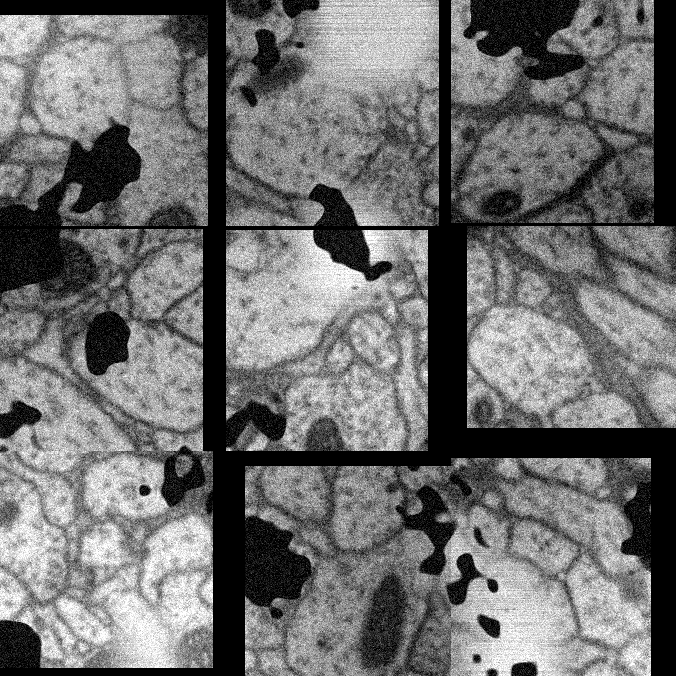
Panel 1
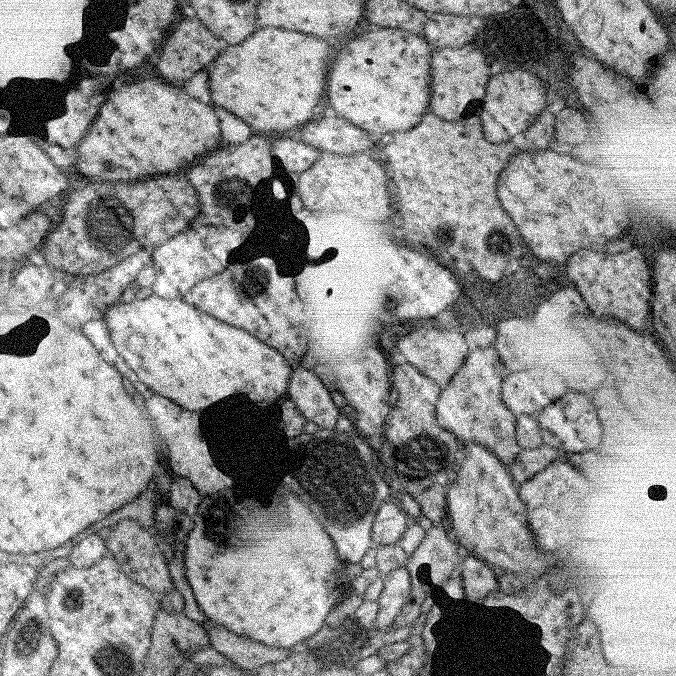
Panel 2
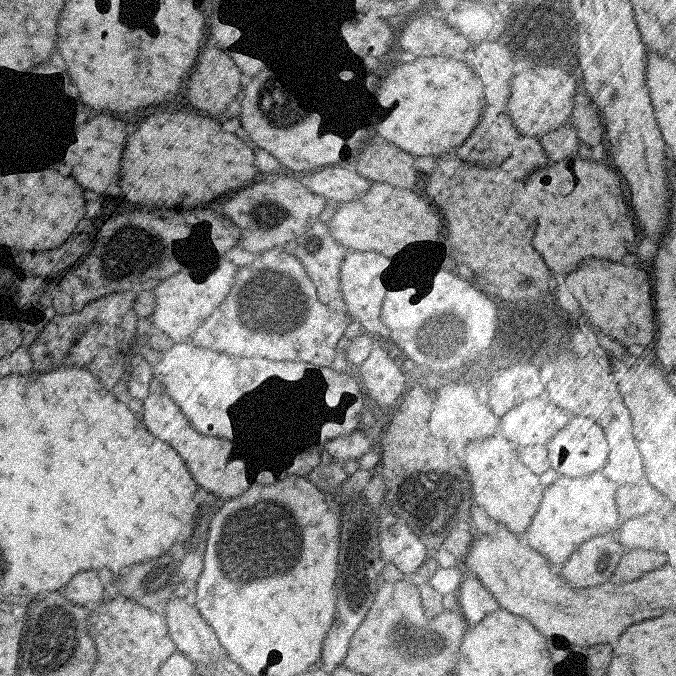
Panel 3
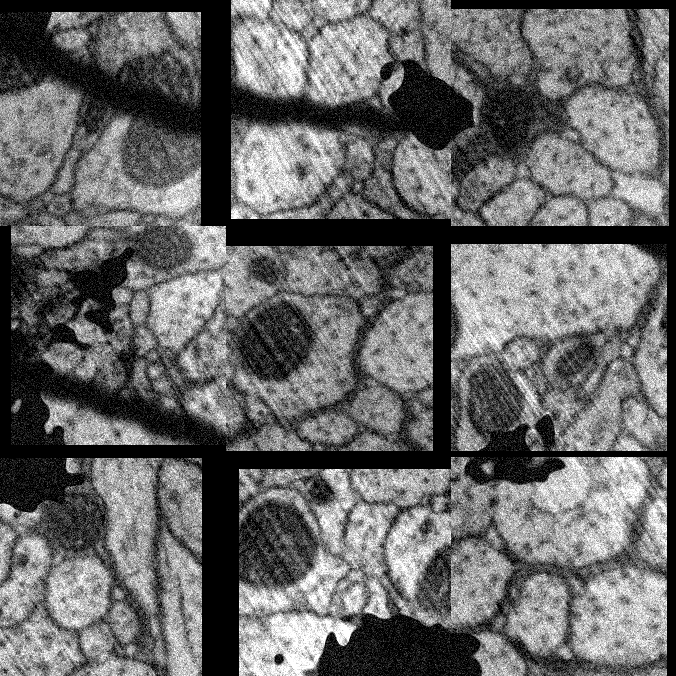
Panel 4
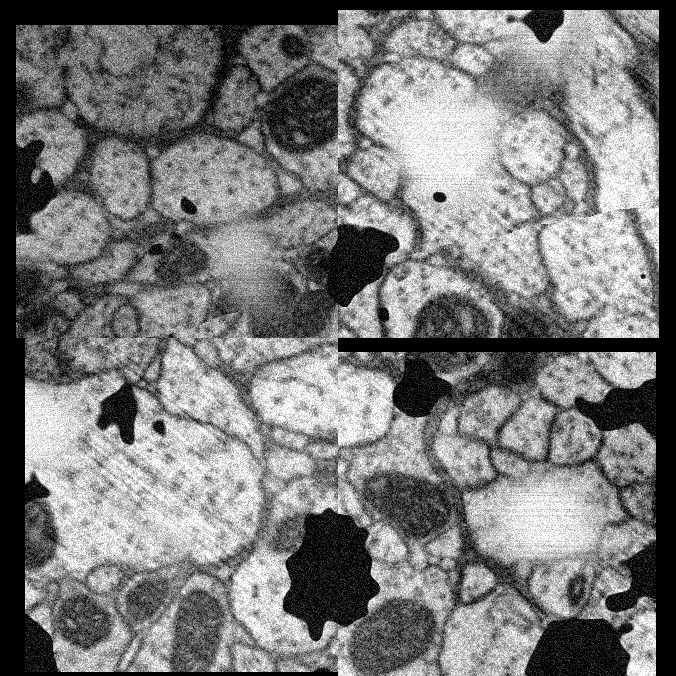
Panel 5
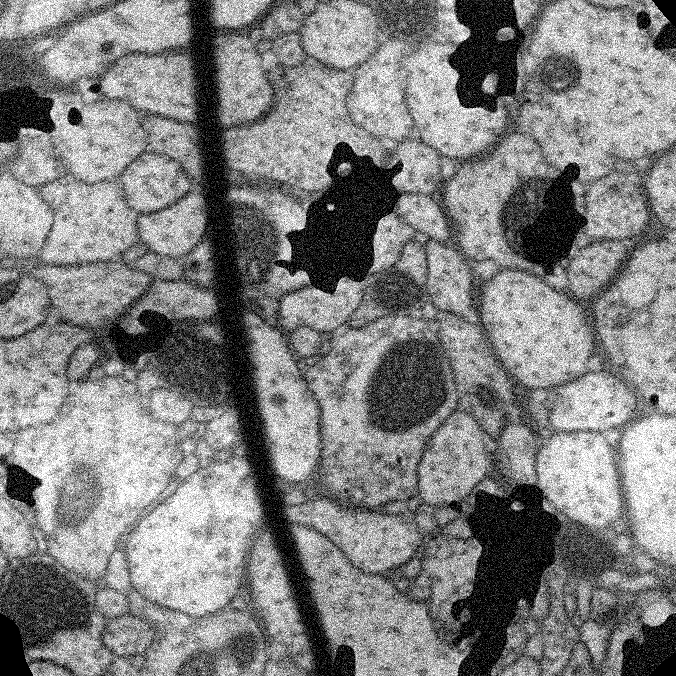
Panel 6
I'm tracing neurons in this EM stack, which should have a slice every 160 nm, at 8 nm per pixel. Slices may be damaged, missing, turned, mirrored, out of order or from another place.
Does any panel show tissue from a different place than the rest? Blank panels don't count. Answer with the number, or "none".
none

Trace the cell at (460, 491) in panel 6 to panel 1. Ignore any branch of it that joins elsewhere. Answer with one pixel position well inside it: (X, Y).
(167, 275)

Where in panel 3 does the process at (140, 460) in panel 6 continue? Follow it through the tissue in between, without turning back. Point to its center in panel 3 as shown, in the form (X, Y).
(392, 648)

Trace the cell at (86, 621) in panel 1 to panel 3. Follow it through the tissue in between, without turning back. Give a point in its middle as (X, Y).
(353, 446)

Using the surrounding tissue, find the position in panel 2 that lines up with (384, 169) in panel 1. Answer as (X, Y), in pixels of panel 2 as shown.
(346, 626)

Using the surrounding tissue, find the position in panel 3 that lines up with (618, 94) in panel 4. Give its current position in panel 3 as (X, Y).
(622, 280)

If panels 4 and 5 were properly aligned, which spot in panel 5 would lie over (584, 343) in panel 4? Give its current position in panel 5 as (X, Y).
(179, 560)

